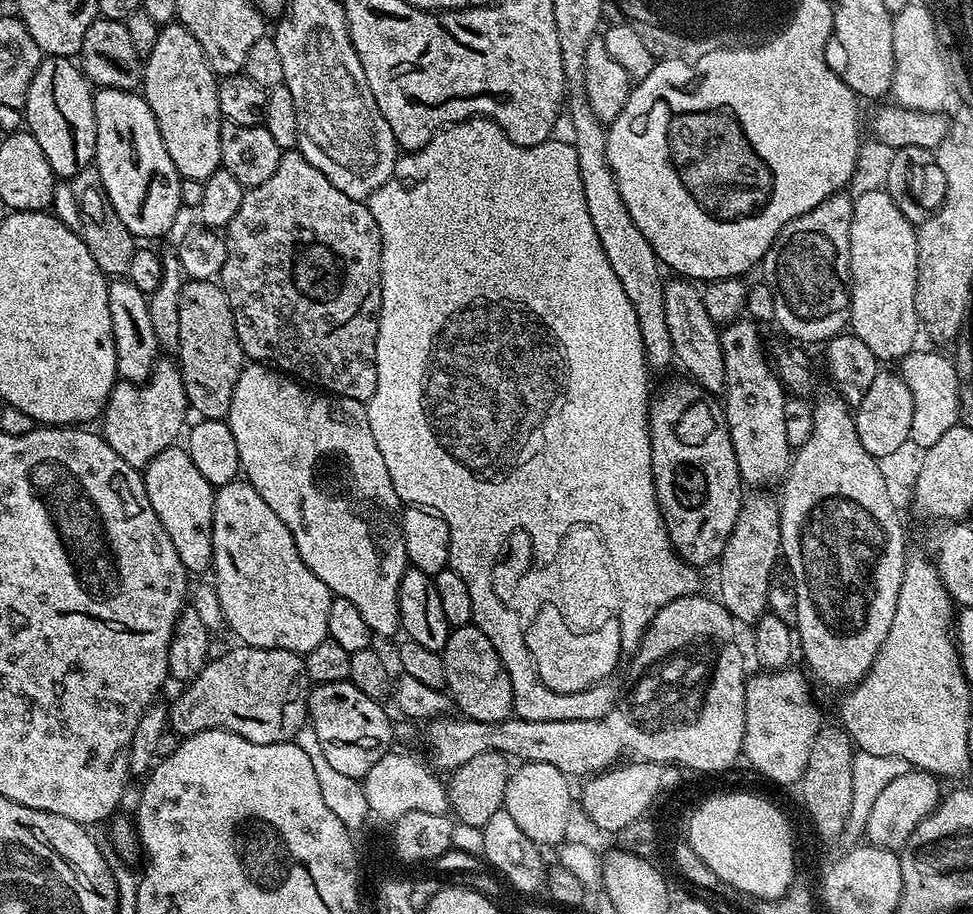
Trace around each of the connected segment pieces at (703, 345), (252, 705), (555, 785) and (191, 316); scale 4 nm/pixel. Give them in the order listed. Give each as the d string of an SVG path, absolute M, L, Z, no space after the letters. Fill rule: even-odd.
M672 278L664 285L666 298L666 326L670 326L670 342L674 342L676 360L687 375L705 392L723 393L728 385L726 362L720 345L721 329L706 314L704 297L695 283L684 278Z
M235 646L221 660L209 659L208 664L187 685L188 688L170 704L170 728L177 737L192 736L207 728L225 728L250 742L262 745L289 743L298 730L307 725L310 681L306 674L303 655L277 648Z
M524 762L516 767L511 769L506 782L503 811L514 818L518 830L522 830L522 834L535 844L559 846L565 843L569 835L568 823L572 820L572 804L574 808L573 781L565 772L558 770L558 766L550 766L546 762Z
M185 279L181 290L178 363L188 407L193 413L197 412L197 417L205 420L227 421L230 398L234 398L238 374L242 374L246 363L234 326L234 314L230 310L230 298L226 298L224 289L215 279Z

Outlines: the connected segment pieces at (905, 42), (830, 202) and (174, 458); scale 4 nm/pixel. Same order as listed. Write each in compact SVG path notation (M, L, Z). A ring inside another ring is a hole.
M923 2L895 12L894 26L894 78L891 99L901 108L914 111L939 112L944 101L945 71L940 54L936 53L935 26L930 11Z
M841 190L826 198L814 210L794 218L779 232L776 240L762 261L763 283L773 294L774 324L785 332L785 337L801 345L827 342L839 336L850 324L850 222L852 221L853 197Z
M184 446L162 450L162 454L155 456L143 469L142 475L146 498L150 498L150 506L154 506L158 522L162 522L166 534L170 534L170 542L174 542L174 550L178 550L182 566L186 566L189 574L207 573L212 566L212 515L216 501L214 485L202 478L198 466L194 466Z

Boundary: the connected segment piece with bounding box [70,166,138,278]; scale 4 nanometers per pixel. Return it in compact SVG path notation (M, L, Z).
M95 167L83 168L79 174L71 177L70 183L74 190L74 202L78 202L78 214L82 218L79 234L86 242L86 250L90 250L90 255L94 262L98 262L105 277L123 277L130 270L130 258L134 258L136 253L137 237L126 230L126 226L122 226L122 218L118 218Z

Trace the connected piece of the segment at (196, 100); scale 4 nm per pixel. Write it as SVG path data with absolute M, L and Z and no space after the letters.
M173 22L160 28L154 50L142 60L142 95L166 142L166 154L186 180L205 180L222 167L222 117L218 106L218 77L212 71L198 38Z

